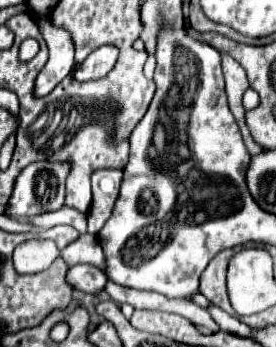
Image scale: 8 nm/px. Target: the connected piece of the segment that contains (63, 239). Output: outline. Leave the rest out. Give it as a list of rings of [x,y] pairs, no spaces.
[[[58,225],[58,227],[46,231],[46,237],[52,239],[52,241],[58,245],[58,249],[64,249],[64,247],[70,245],[72,241],[76,241],[78,235],[80,235],[80,233],[78,233],[74,227],[64,227],[64,225]]]

